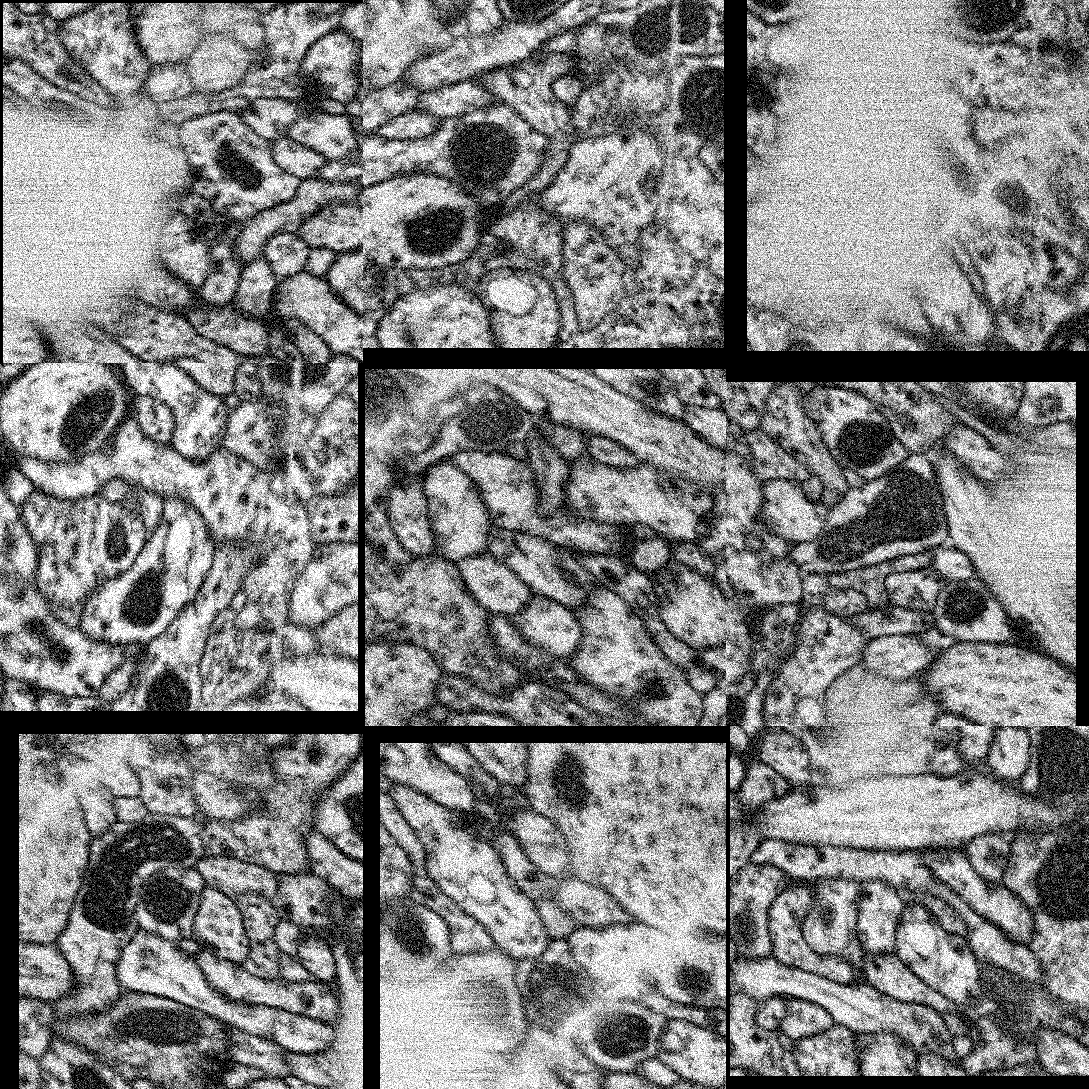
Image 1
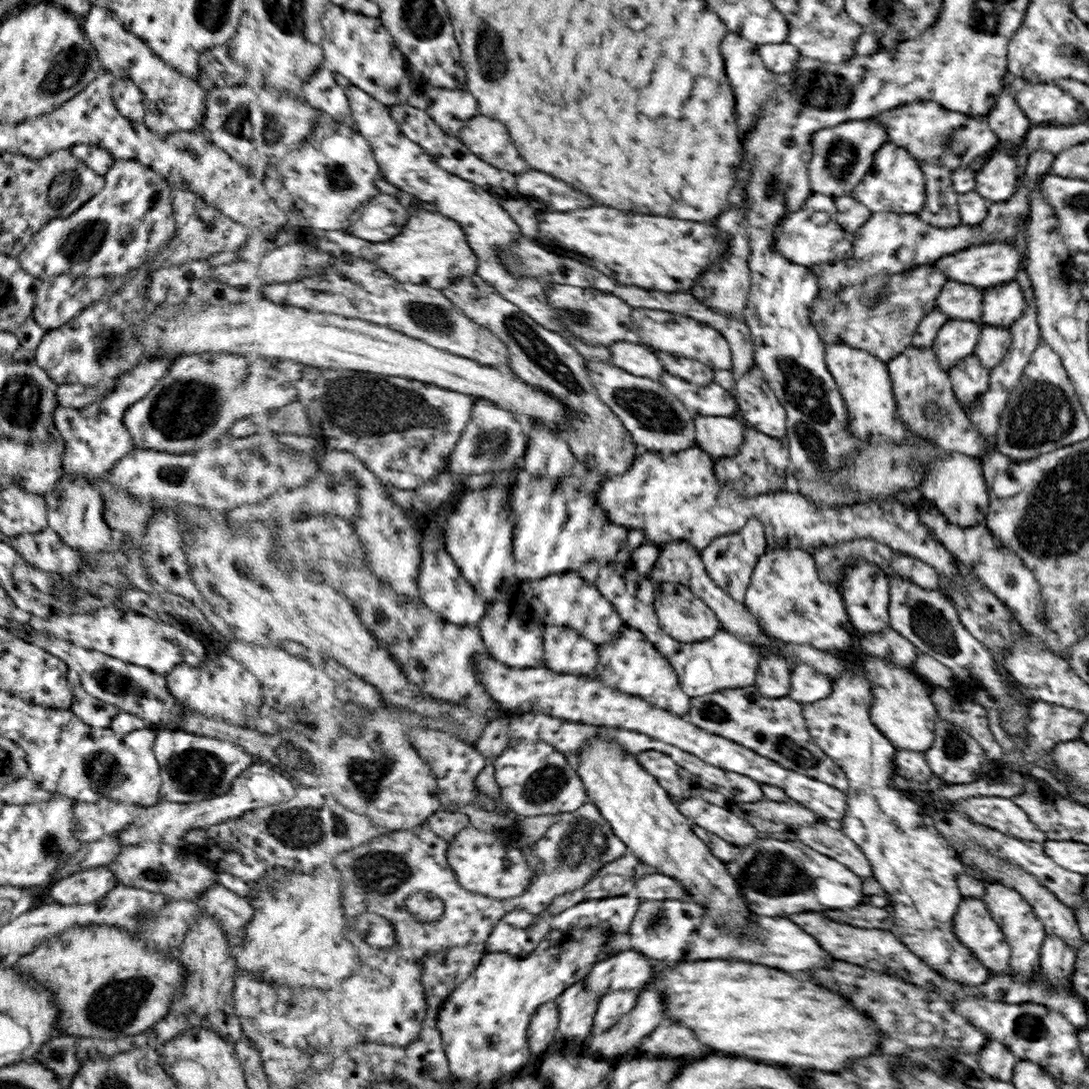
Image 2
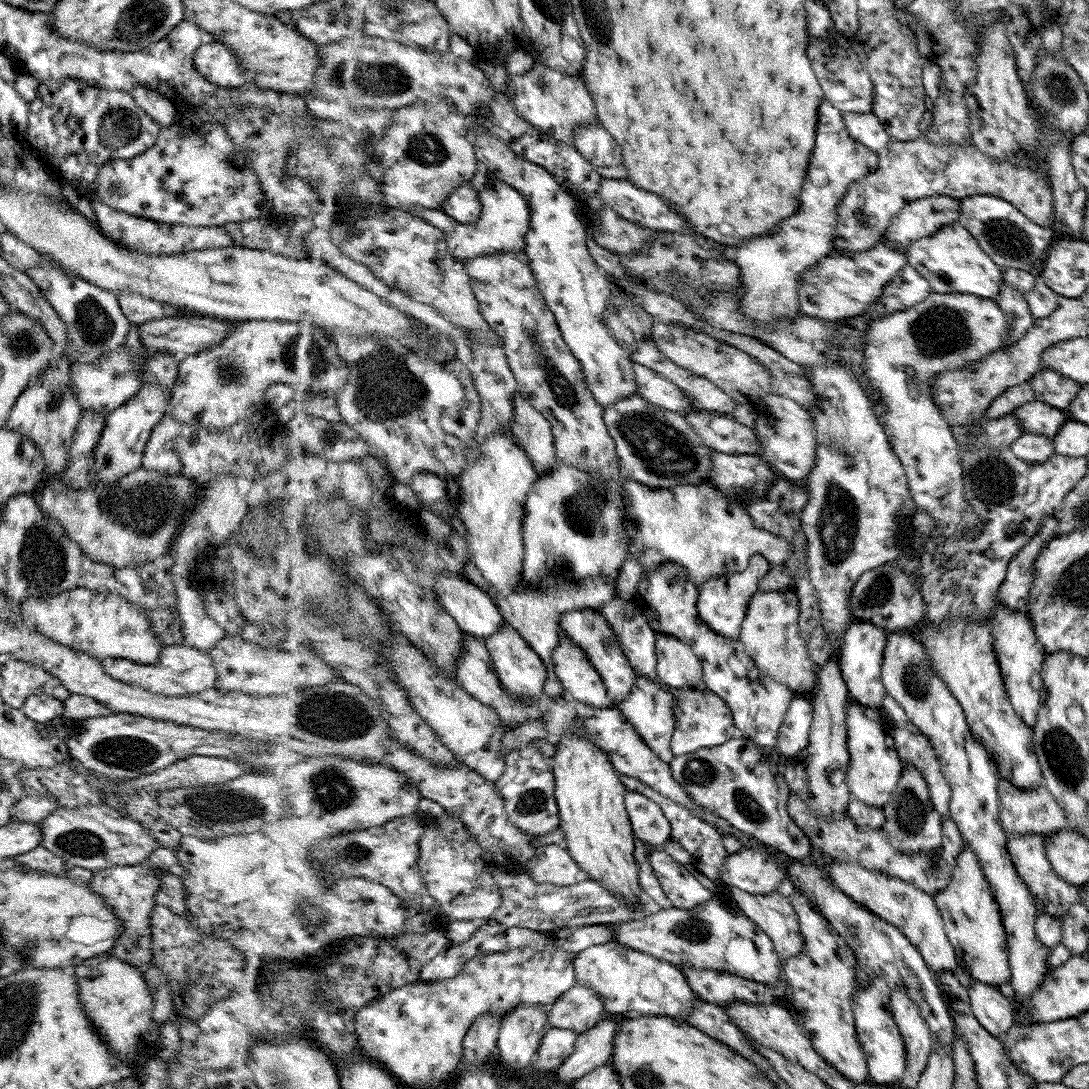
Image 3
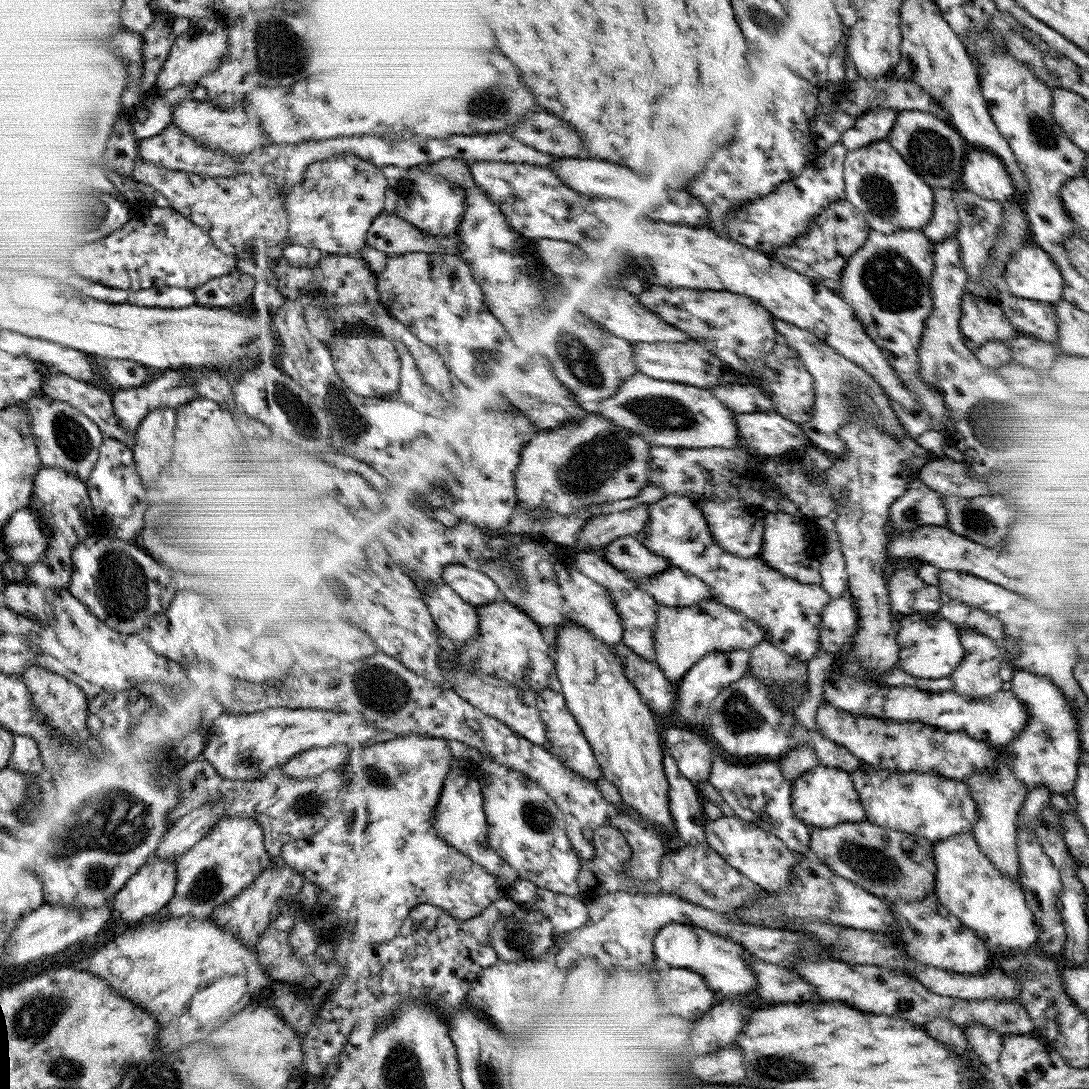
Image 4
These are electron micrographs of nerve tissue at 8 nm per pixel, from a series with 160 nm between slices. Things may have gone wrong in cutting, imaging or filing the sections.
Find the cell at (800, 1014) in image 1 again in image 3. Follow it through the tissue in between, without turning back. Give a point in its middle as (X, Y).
(795, 737)

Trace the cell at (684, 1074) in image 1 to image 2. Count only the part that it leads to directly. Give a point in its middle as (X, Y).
(664, 331)

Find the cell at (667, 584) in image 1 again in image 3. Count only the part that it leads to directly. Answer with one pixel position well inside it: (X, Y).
(677, 665)

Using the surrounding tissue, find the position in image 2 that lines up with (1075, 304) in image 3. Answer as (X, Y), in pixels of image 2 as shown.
(1004, 203)

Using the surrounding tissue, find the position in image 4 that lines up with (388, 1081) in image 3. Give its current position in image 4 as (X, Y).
(495, 1059)

